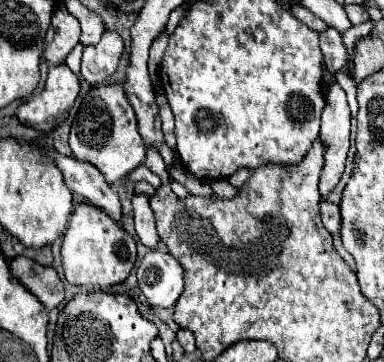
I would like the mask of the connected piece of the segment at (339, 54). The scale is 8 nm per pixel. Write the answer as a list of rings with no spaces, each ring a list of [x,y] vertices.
[[[327,28],[319,34],[319,44],[325,60],[325,68],[329,72],[337,72],[347,62],[347,52],[343,46],[342,35],[333,28]]]

